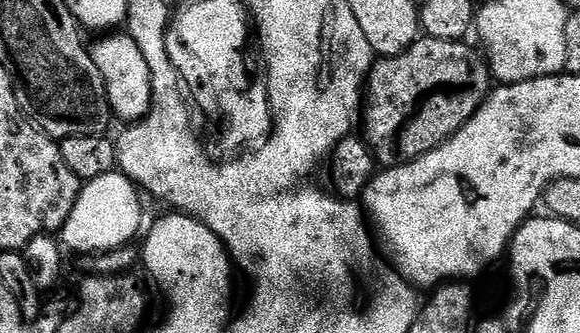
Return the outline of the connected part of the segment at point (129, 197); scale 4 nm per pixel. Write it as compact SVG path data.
M120 171L99 175L81 186L75 207L59 231L59 241L66 250L74 249L77 253L100 255L109 253L130 244L129 241L141 229L141 197L130 177Z

